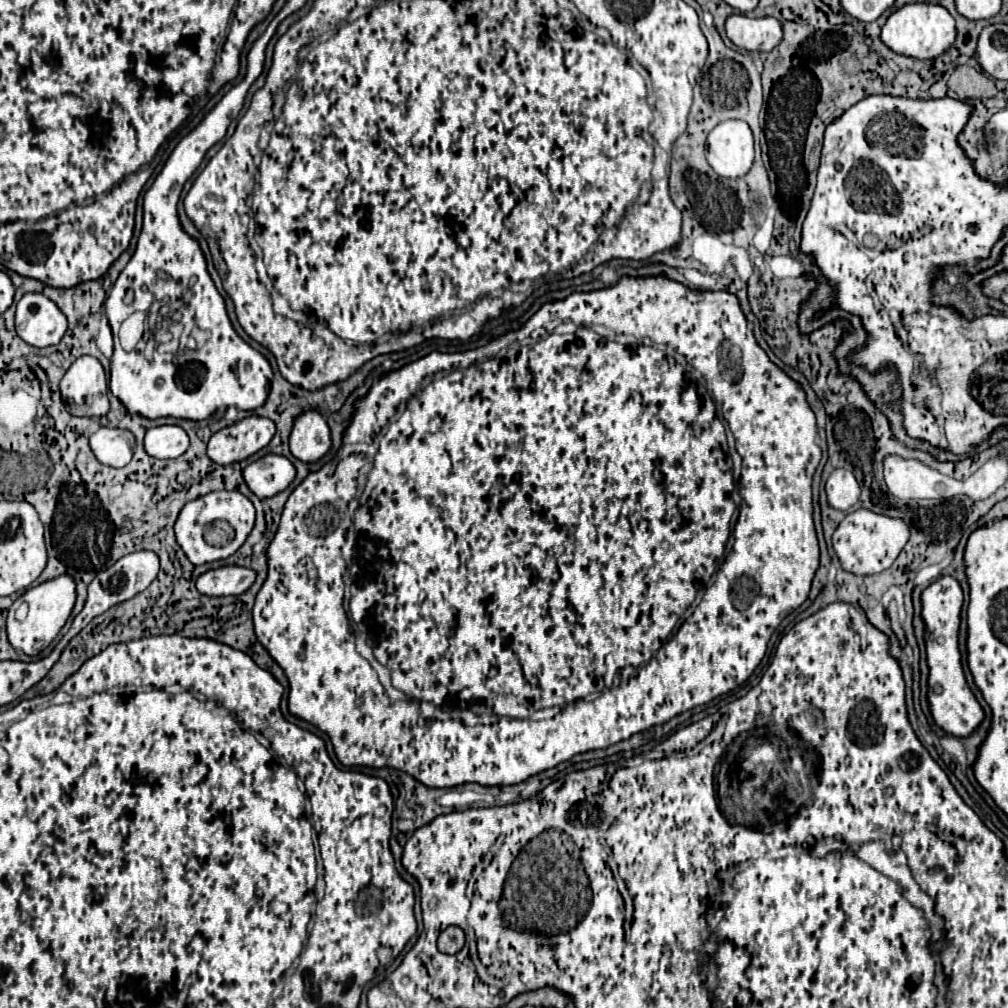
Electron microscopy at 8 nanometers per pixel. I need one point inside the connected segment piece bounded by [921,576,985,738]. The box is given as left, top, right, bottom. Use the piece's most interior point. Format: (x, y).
(953, 706)

